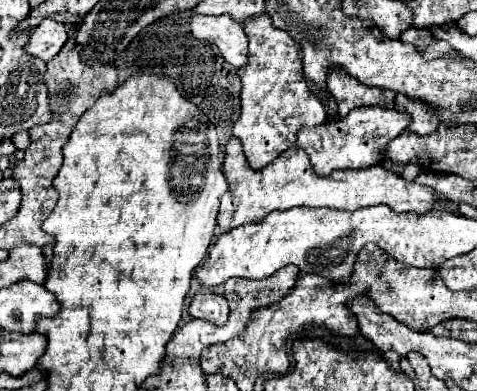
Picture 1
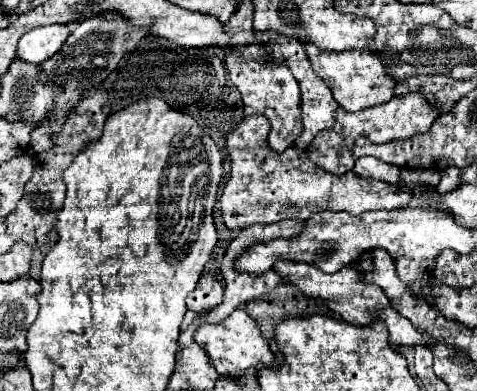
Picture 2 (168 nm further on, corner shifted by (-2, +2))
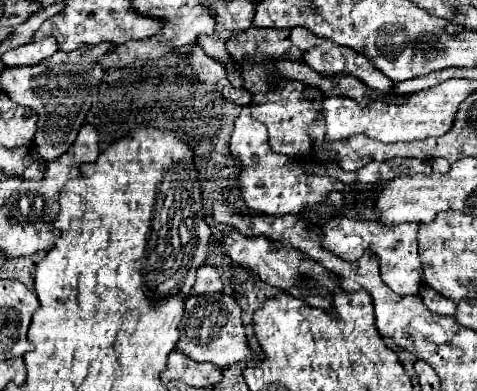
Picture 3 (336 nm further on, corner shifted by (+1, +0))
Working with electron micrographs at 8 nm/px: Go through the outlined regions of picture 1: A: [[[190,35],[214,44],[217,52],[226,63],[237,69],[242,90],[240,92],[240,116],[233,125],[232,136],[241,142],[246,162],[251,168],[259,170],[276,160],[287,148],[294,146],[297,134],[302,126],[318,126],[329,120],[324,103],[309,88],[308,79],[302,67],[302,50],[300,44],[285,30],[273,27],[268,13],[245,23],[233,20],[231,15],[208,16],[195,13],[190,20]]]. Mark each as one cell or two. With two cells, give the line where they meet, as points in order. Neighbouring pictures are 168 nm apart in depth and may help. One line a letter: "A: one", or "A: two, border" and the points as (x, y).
A: two, border (242, 23), (241, 26), (247, 39), (248, 58), (244, 65), (237, 69)

